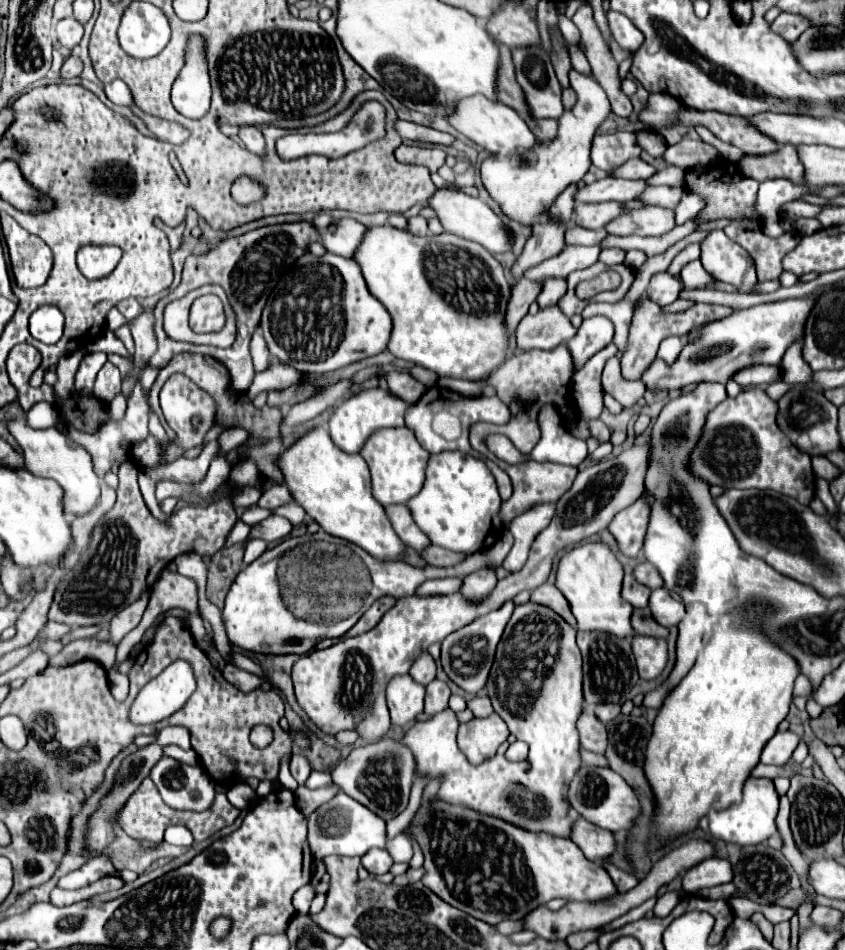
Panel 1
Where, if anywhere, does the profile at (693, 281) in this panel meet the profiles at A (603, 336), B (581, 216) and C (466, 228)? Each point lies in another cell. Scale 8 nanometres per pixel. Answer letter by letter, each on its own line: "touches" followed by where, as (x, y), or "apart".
A: apart
B: apart
C: apart

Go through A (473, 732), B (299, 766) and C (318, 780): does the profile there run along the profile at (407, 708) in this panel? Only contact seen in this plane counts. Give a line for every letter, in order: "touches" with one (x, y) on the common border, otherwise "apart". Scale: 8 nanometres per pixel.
A: apart
B: apart
C: apart

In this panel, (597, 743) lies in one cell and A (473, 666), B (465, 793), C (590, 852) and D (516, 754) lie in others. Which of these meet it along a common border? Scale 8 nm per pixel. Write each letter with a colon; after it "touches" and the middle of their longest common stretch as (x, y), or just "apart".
A: apart
B: touches (577, 728)
C: apart
D: apart

